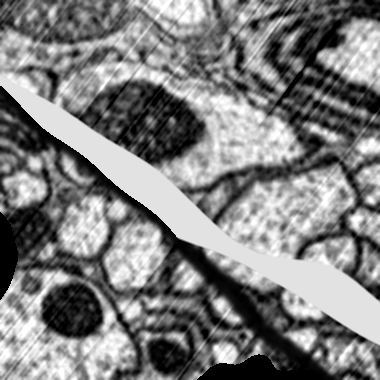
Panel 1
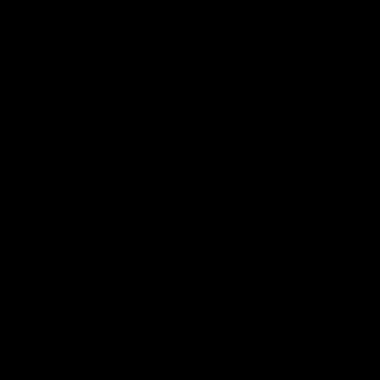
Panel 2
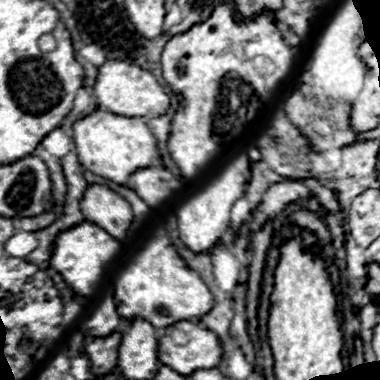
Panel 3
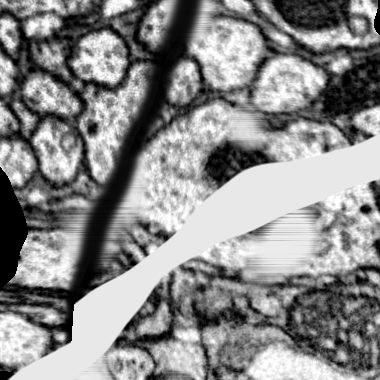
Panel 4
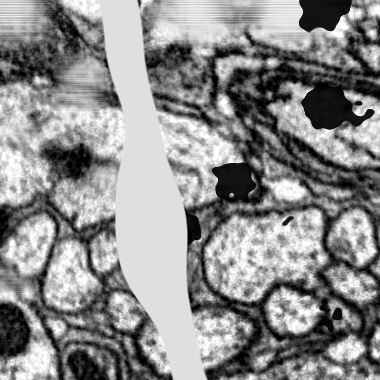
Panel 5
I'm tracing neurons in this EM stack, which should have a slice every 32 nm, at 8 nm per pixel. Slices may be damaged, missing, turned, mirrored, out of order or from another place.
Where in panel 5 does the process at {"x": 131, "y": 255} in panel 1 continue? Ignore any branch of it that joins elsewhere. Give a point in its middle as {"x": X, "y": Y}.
{"x": 70, "y": 280}

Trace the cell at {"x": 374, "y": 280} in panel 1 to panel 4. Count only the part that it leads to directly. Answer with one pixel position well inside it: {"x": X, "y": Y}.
{"x": 51, "y": 56}

